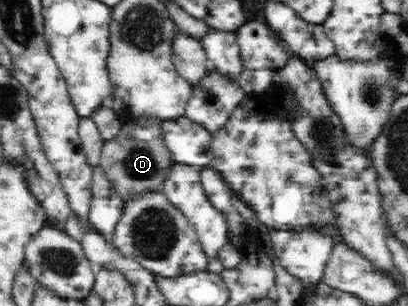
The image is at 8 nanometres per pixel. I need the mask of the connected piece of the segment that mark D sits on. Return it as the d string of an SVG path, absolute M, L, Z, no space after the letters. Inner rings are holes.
M123 116L122 120L125 125L121 133L112 140L106 140L102 147L100 166L106 172L112 188L128 202L143 194L161 192L175 161L162 135L161 121L149 118L134 121Z

